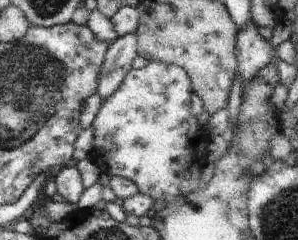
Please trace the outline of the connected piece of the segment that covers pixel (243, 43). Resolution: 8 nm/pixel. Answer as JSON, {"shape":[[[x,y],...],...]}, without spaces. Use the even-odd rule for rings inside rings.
{"shape":[[[254,23],[239,30],[237,52],[238,75],[241,77],[242,86],[255,79],[259,69],[275,61],[275,47],[261,37]]]}

